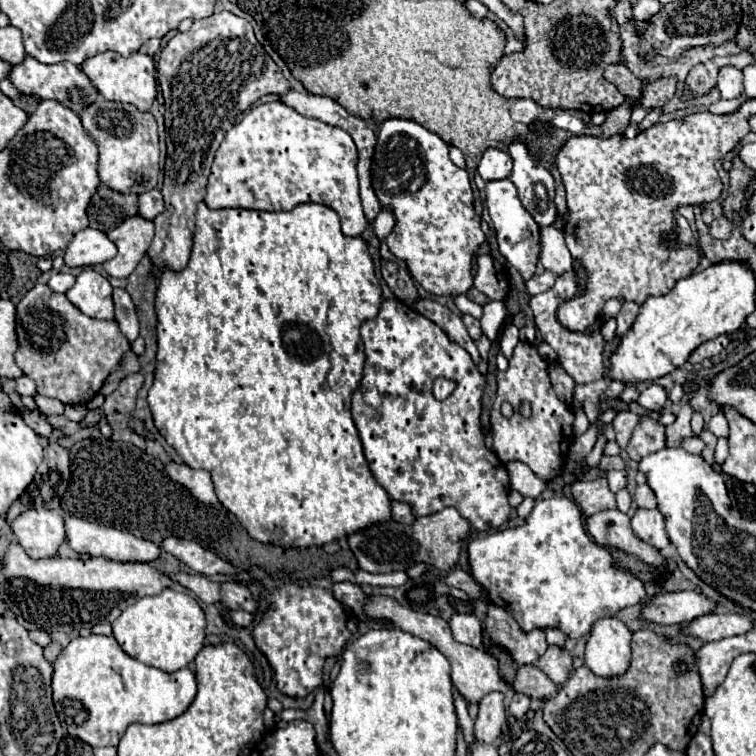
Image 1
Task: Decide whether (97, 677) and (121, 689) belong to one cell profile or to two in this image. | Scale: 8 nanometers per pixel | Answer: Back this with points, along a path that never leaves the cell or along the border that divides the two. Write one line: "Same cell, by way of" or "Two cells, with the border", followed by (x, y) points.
Same cell, by way of (108, 682)

